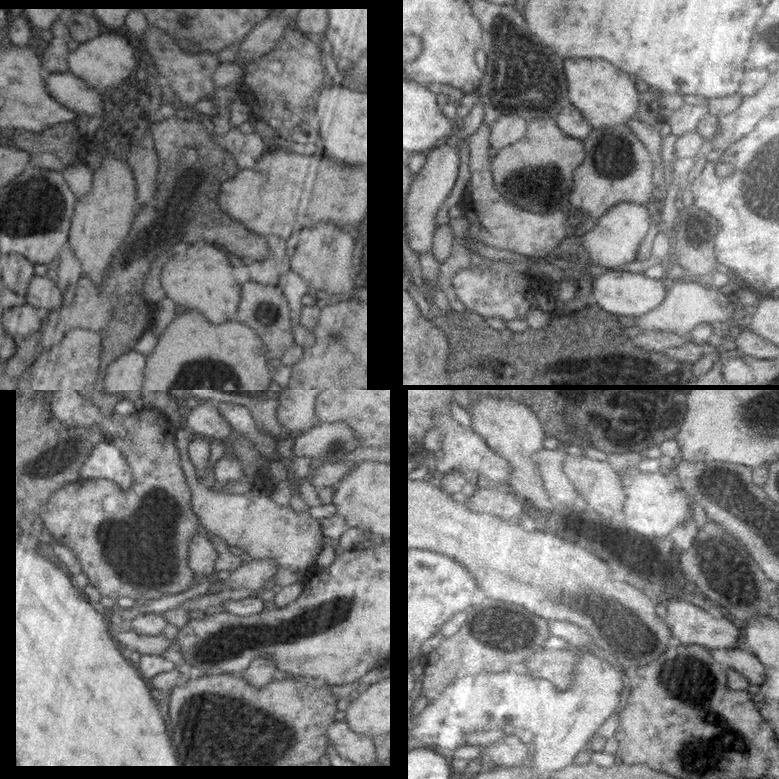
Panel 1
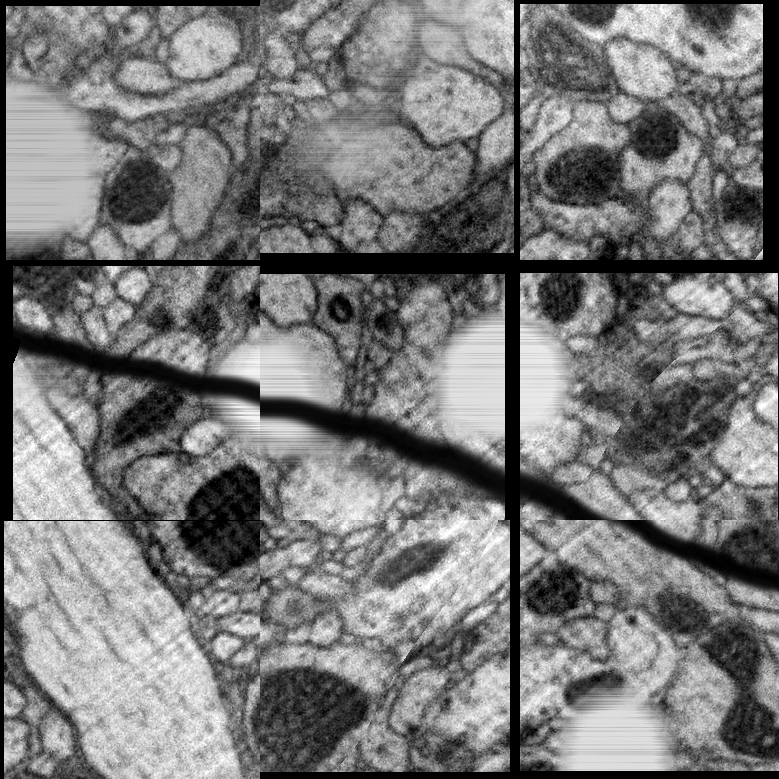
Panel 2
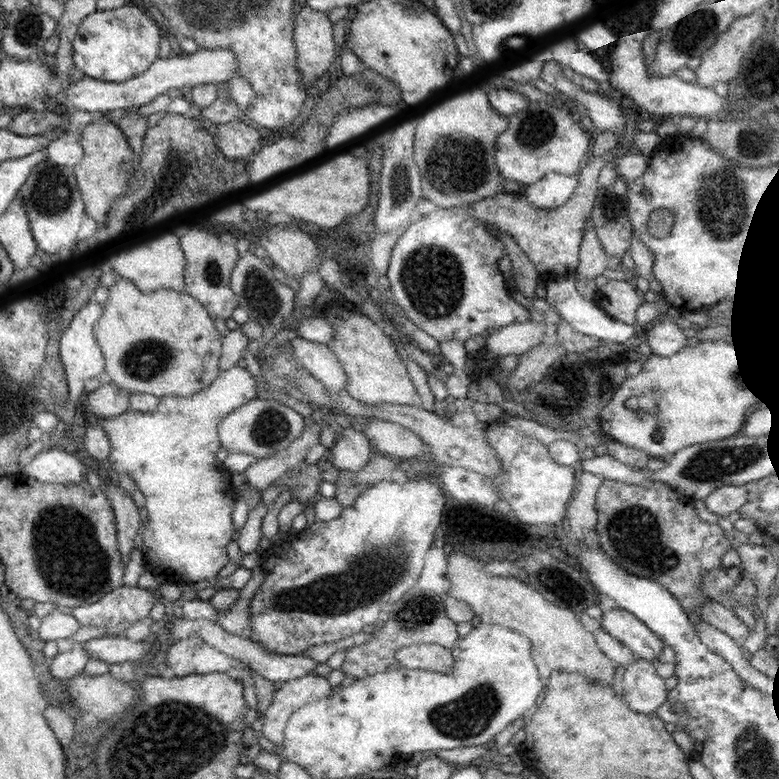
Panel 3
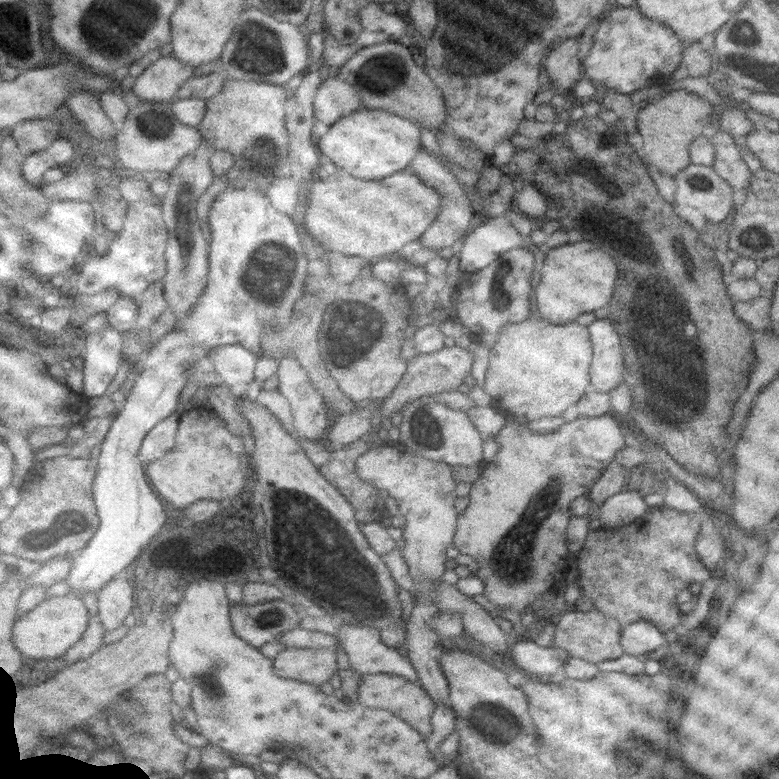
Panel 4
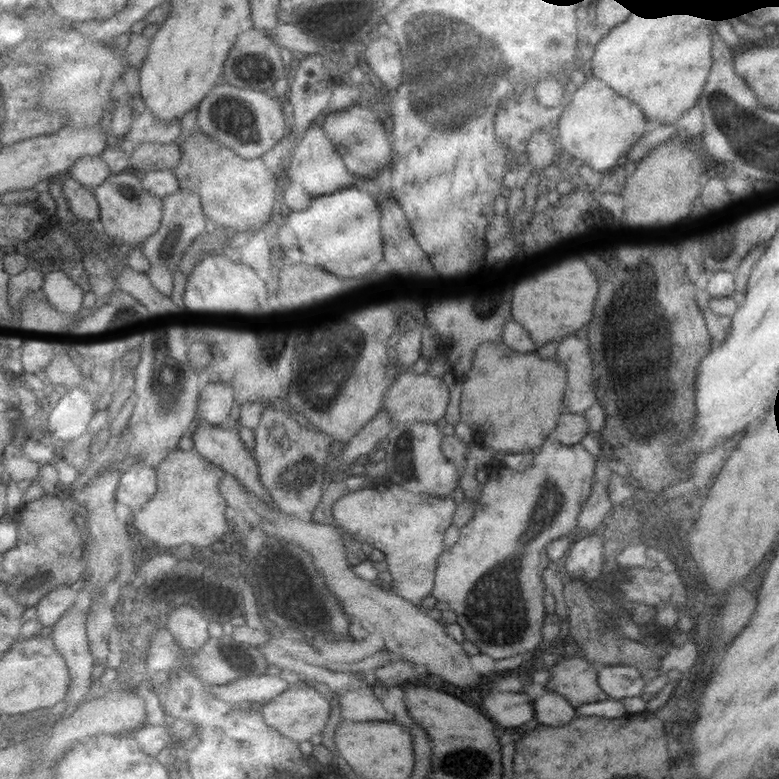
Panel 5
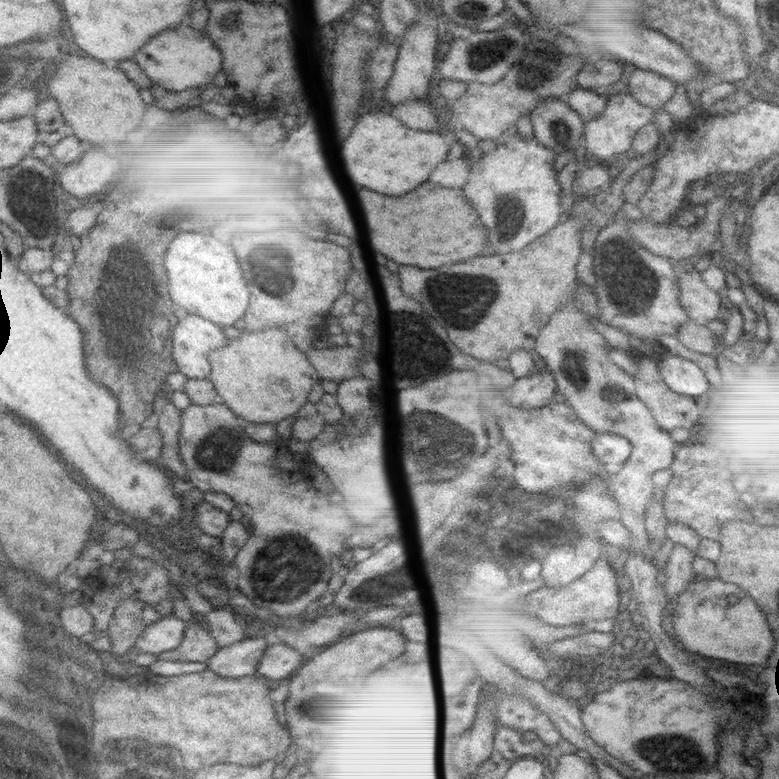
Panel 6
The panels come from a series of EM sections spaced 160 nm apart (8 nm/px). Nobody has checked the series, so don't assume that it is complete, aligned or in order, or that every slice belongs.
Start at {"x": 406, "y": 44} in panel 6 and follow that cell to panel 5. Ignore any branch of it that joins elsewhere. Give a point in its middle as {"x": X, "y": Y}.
{"x": 318, "y": 163}

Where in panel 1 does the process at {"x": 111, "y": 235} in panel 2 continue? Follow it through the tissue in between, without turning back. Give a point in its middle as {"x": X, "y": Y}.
{"x": 16, "y": 271}

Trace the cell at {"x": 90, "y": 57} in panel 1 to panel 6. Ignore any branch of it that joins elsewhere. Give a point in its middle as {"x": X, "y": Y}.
{"x": 181, "y": 59}

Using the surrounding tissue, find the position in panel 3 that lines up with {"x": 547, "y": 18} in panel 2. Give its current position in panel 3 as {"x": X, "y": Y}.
{"x": 480, "y": 50}

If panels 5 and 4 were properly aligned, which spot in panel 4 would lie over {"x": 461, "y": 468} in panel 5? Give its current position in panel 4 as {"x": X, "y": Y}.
{"x": 483, "y": 434}

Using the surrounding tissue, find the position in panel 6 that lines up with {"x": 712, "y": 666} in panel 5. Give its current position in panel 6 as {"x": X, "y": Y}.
{"x": 56, "y": 628}

